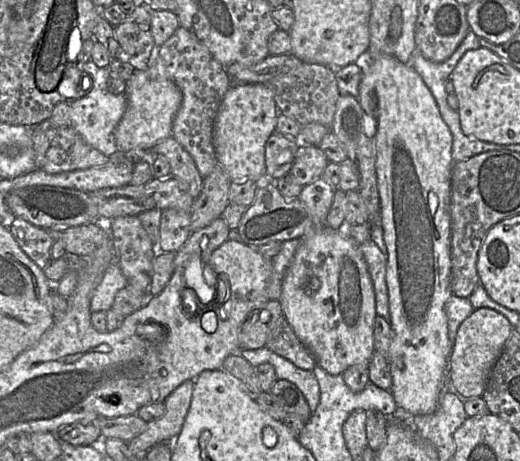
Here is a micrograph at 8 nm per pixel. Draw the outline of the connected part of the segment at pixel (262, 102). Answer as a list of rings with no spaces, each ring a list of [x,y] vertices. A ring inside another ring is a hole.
[[[233,83],[221,101],[215,117],[213,144],[216,160],[231,182],[263,182],[268,179],[265,145],[270,135],[275,132],[280,111],[267,83]]]

